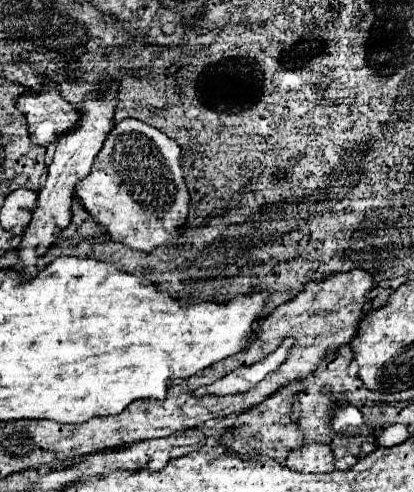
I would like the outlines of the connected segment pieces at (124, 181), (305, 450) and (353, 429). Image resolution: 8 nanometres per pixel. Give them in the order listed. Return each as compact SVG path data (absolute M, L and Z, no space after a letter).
M124 119L108 133L90 175L76 185L76 193L96 223L132 251L152 253L158 247L182 245L178 231L186 227L188 187L178 159L180 147L170 137L138 119Z
M306 443L292 451L286 459L286 467L300 473L330 473L336 469L332 449L322 443Z
M350 405L336 407L330 425L334 431L342 431L344 435L368 435L370 433L370 429L366 429L362 421L362 413Z

